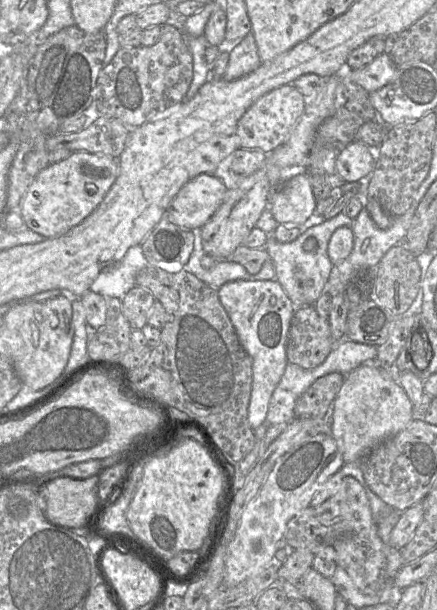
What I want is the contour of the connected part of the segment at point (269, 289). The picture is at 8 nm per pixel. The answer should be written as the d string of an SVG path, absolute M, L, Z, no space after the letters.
M276 279L229 281L219 287L217 293L242 346L252 358L253 378L248 421L255 429L266 421L270 398L288 364L286 341L295 308Z

